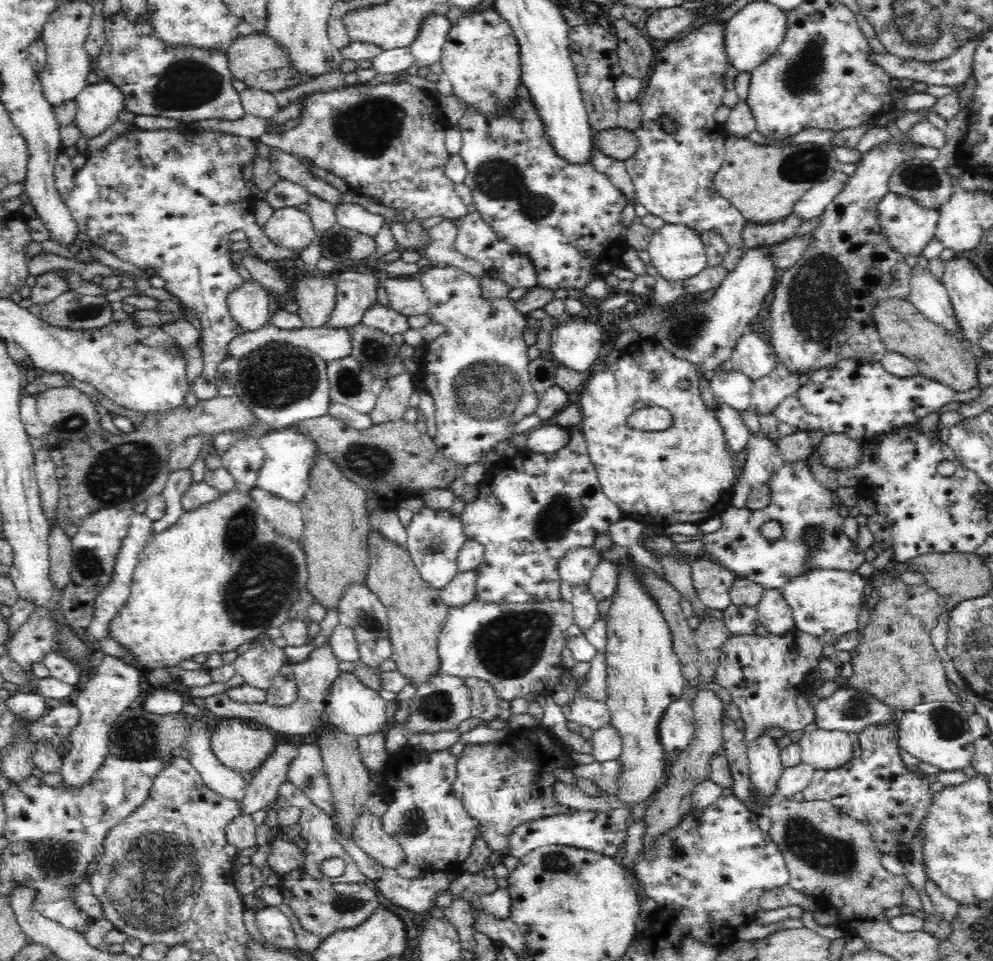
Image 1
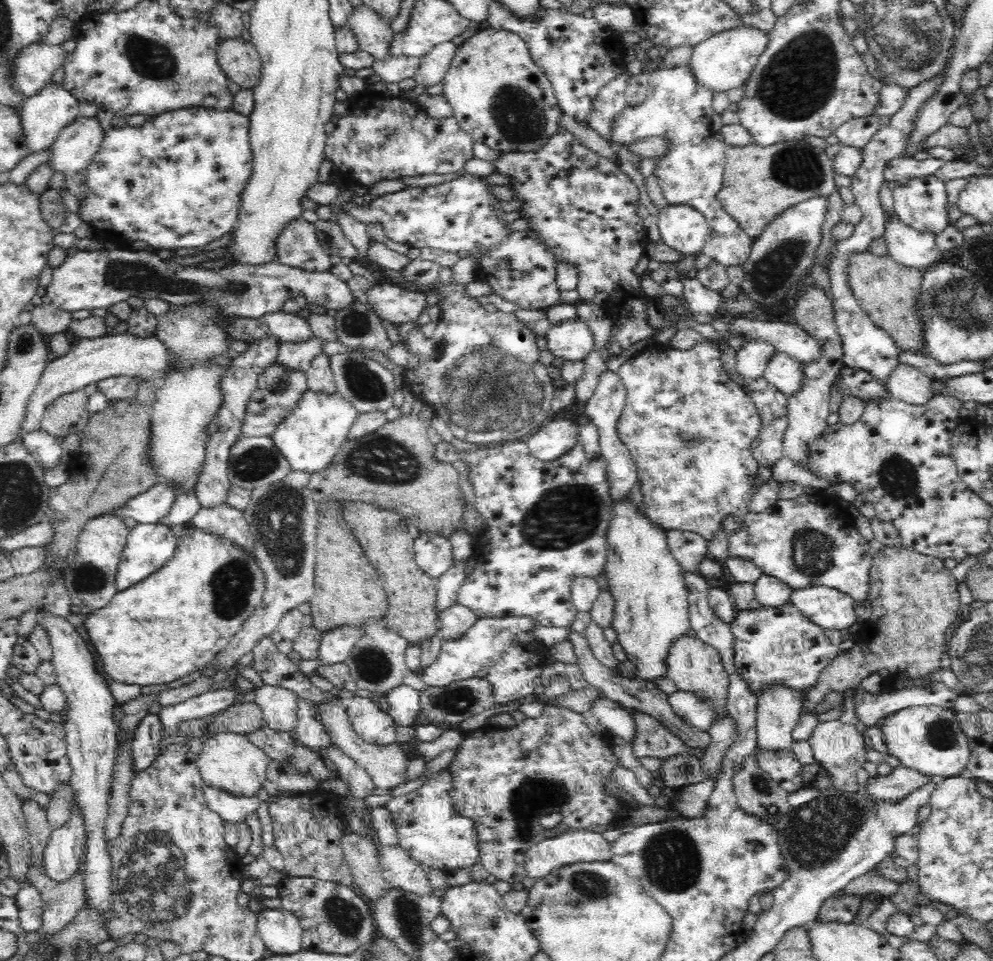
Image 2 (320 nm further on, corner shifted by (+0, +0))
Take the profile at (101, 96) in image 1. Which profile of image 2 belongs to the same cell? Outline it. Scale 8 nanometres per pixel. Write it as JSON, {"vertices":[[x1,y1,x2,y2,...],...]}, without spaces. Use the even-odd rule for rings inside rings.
{"vertices":[[78,116,52,143,47,162,53,172,65,175,85,172,104,138,105,131,97,118]]}

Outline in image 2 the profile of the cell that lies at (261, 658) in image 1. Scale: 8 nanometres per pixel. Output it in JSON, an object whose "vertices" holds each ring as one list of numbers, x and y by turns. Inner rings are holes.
{"vertices":[[266,684,256,690,254,702,262,714,259,725,276,732,292,732,297,725,299,696,295,692]]}

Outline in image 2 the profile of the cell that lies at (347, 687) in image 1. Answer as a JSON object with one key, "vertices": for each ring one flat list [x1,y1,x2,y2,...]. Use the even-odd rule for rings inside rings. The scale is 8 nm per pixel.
{"vertices":[[354,695,348,700,347,713,354,732,364,742,378,746,396,743,393,718,372,699]]}

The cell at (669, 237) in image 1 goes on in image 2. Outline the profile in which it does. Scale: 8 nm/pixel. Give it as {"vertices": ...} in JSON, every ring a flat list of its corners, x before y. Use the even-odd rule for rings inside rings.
{"vertices":[[670,206,659,210,658,224,662,241,682,255,697,256,709,241,709,224,690,206]]}

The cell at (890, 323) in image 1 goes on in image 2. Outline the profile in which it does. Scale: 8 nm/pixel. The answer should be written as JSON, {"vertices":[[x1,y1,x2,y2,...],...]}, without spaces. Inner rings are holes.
{"vertices":[[866,252,852,253,847,266,848,284,856,297,858,306,870,315,872,322,886,331,900,351,920,352,924,348,922,319,917,313,917,296,920,294,920,269,902,266,889,257]]}

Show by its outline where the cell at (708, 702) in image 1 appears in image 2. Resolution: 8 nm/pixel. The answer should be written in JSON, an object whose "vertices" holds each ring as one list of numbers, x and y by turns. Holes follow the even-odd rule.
{"vertices":[[695,634,682,635,670,645,666,655,665,669,666,678,673,680,678,690,694,692,702,699,714,701,714,709,716,709,714,722,728,715,727,697,730,680,723,667,721,656,714,647,702,641]]}

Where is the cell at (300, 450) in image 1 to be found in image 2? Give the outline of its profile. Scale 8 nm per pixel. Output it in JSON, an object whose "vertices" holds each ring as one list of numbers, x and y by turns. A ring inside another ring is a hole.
{"vertices":[[308,389,270,437,282,456,286,457,286,462,290,463,290,470,312,474,326,468,334,460,358,415,356,407,340,393,324,394]]}

